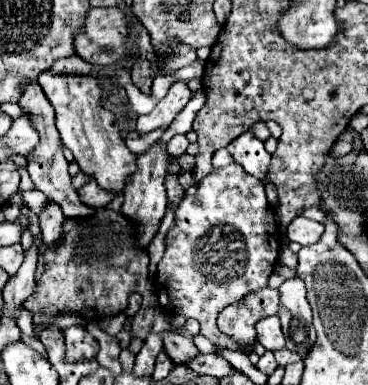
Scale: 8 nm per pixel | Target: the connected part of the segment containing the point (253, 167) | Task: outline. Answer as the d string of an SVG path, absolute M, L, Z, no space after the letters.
M249 131L241 133L235 137L229 145L227 151L233 155L233 159L253 177L265 179L269 165L271 165L271 155L265 151L263 141L253 137Z

